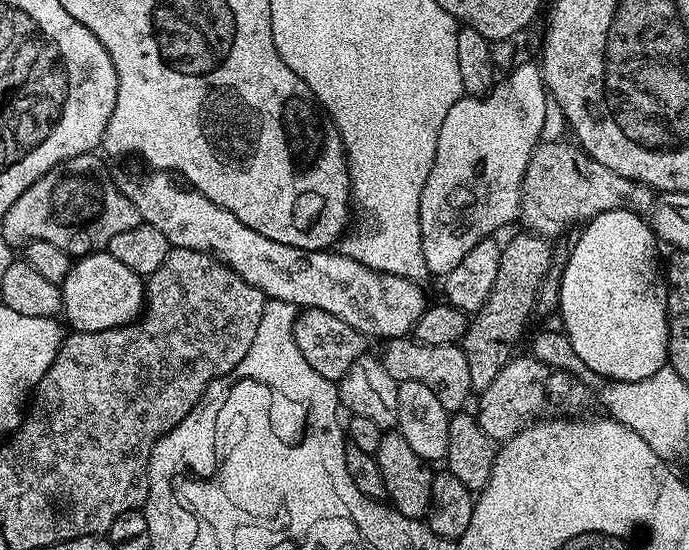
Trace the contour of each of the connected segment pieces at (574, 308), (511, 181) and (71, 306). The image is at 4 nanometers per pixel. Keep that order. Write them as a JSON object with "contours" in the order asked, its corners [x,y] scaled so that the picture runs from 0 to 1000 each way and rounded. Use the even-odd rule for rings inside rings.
{"contours":[[[[907,378],[861,393],[846,415],[848,424],[837,433],[819,480],[819,496],[810,502],[816,602],[827,629],[833,629],[833,644],[866,685],[909,695],[943,687],[943,680],[955,680],[970,662],[970,525],[961,500],[961,473],[952,467],[952,424],[930,387]]],[[[747,118],[749,133],[739,145],[727,144],[701,178],[669,178],[653,193],[642,236],[636,236],[636,273],[630,280],[630,302],[618,338],[612,345],[610,409],[612,411],[612,462],[618,469],[623,496],[643,505],[650,500],[694,440],[710,435],[718,415],[730,407],[750,405],[755,393],[755,362],[761,344],[763,302],[772,275],[785,260],[790,224],[795,218],[798,176],[784,140],[779,118]]],[[[157,456],[129,458],[106,478],[91,513],[91,580],[99,580],[112,604],[147,604],[190,589],[209,558],[210,522],[210,511],[194,491],[177,484]]]]}

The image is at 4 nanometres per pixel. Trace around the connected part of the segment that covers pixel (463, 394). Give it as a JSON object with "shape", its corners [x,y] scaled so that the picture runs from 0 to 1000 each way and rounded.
{"shape":[[[582,615],[562,620],[556,631],[557,671],[578,695],[594,691],[595,695],[612,695],[614,700],[621,702],[652,753],[669,747],[675,740],[673,733],[678,731],[679,720],[687,718],[682,664],[676,658],[676,644],[668,625],[618,629],[604,624],[598,615]]]}

